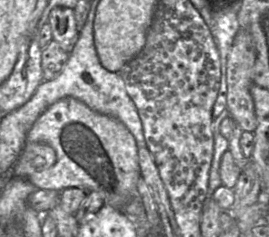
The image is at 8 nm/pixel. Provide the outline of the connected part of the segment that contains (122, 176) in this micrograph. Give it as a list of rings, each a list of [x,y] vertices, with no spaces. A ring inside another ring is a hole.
[[[66,97],[48,107],[28,131],[25,145],[29,143],[44,143],[51,146],[57,157],[52,167],[35,172],[28,178],[37,189],[62,192],[67,188],[76,187],[97,191],[102,194],[105,203],[117,210],[122,210],[126,203],[138,197],[137,183],[141,171],[135,137],[122,122],[94,111],[78,99]]]

